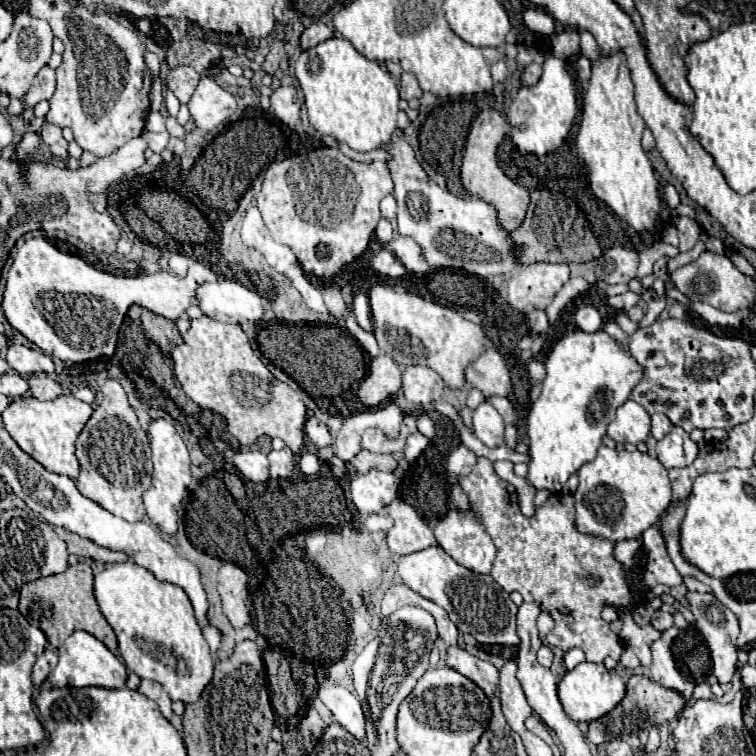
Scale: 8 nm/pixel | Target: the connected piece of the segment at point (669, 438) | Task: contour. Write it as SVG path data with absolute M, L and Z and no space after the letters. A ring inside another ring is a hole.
M675 427L661 441L657 441L657 457L667 469L689 467L697 457L697 449L697 443L693 443L681 427Z

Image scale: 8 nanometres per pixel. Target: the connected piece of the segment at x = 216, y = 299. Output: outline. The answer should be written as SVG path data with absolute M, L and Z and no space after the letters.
M219 279L215 283L203 283L195 291L199 309L223 323L257 321L263 317L263 303L259 293L243 287L231 279Z

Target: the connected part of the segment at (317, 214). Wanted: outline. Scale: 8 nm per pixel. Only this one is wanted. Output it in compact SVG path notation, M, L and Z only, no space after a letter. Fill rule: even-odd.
M321 147L305 157L289 157L279 163L271 163L263 173L263 187L257 197L257 207L271 237L287 245L299 259L305 273L321 279L333 279L343 265L351 263L369 245L369 239L381 219L379 201L393 193L393 179L387 161L359 163L345 157L337 147Z

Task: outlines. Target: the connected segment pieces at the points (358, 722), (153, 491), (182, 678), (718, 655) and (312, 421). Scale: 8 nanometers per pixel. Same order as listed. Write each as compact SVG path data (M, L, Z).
M323 683L319 687L319 699L329 707L335 721L355 735L359 741L365 741L365 717L359 699L345 687L335 683Z
M155 419L151 421L149 427L149 441L151 441L151 451L153 451L153 483L151 487L143 493L145 509L153 525L157 525L163 533L175 535L177 533L177 519L179 519L179 507L183 501L183 495L187 493L187 473L189 473L189 451L179 437L177 429L165 421L165 419Z
M123 561L95 575L95 597L119 639L125 667L141 679L161 683L173 701L195 703L209 685L215 663L187 593L177 585L157 581L145 567Z
M687 591L685 601L689 603L691 613L695 615L697 621L697 629L703 635L703 639L709 645L711 651L711 659L713 659L713 675L719 679L721 685L729 683L733 679L735 667L737 667L737 653L735 653L735 639L739 635L739 623L737 617L715 599L715 595L711 593L695 593L695 591Z
M309 417L307 421L305 421L305 437L315 445L315 447L327 447L327 445L331 445L331 433L329 433L329 429L321 423L321 421L317 421L315 417Z

